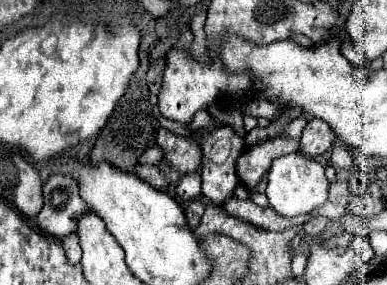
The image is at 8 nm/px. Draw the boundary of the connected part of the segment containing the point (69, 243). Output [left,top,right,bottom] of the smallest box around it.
[63,233,81,263]

